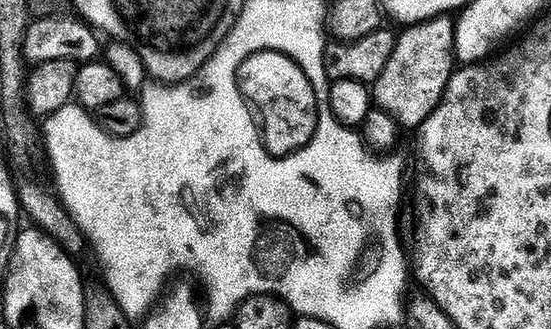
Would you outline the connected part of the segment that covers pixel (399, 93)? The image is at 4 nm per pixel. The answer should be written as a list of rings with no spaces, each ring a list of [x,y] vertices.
[[[441,16],[405,27],[401,31],[402,34],[397,35],[398,44],[392,54],[392,60],[388,60],[388,68],[384,68],[378,81],[373,83],[372,98],[381,109],[394,117],[399,127],[421,128],[428,116],[436,112],[456,69],[455,25],[453,17]]]

